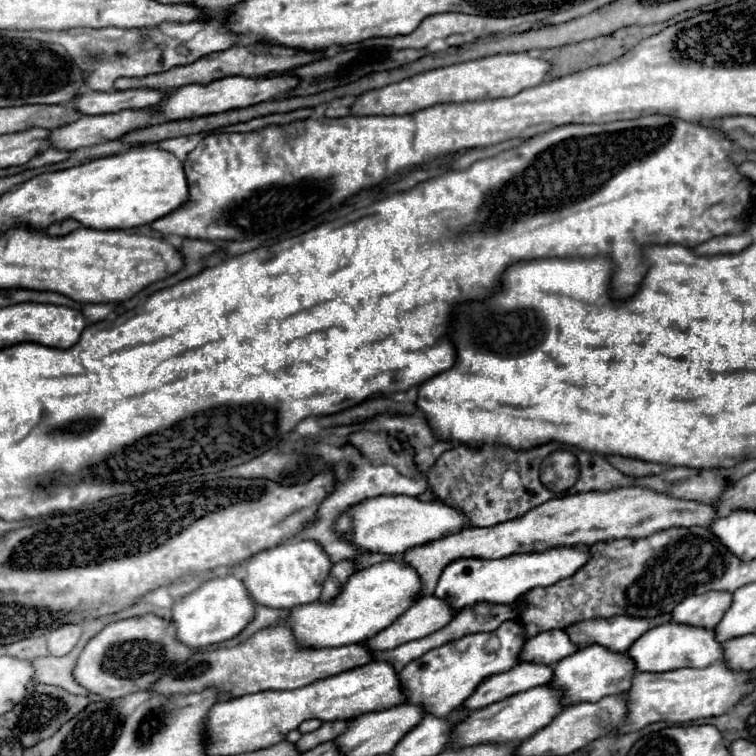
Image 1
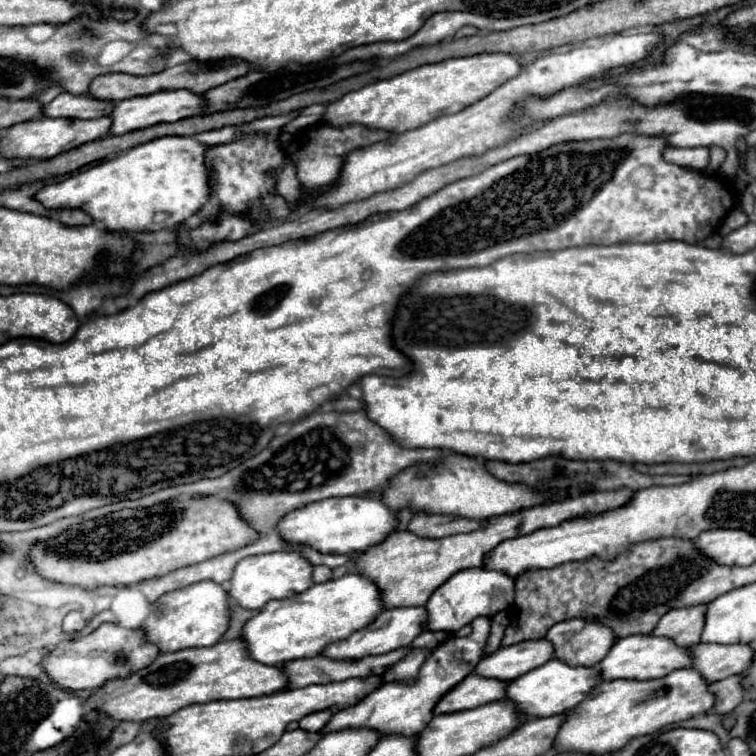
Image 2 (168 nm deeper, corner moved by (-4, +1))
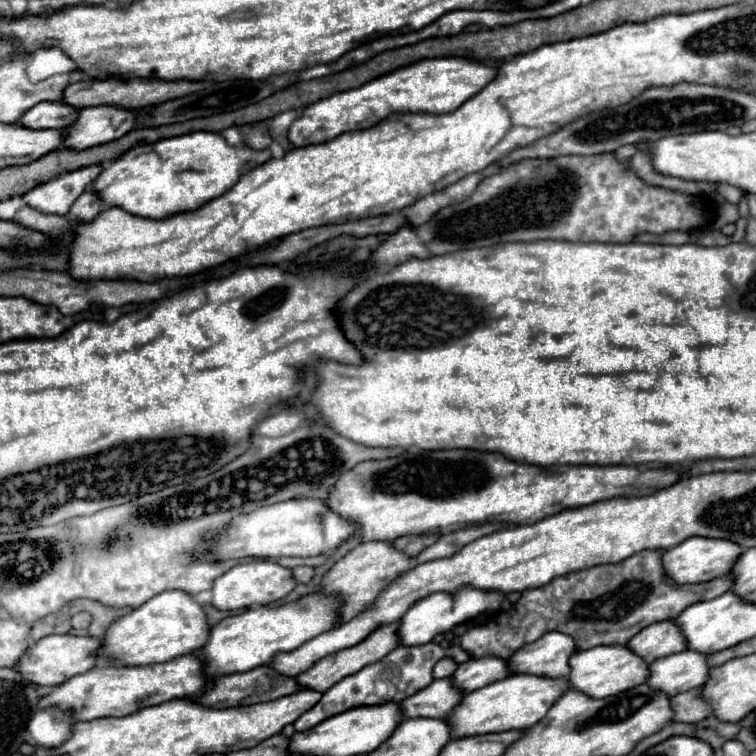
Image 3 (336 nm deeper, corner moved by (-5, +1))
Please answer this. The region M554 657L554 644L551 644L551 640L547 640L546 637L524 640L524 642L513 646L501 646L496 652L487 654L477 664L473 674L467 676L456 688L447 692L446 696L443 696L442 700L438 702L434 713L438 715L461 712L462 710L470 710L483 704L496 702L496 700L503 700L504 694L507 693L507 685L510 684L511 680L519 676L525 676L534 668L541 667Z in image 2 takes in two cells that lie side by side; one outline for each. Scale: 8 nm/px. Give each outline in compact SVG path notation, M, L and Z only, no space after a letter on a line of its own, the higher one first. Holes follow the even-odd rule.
M547 638L524 640L513 646L501 646L479 662L474 674L498 680L514 680L525 676L554 658L554 644Z
M470 674L456 688L452 688L446 696L443 696L434 713L438 715L461 712L496 702L496 700L503 700L509 684L509 680L498 680L498 678L486 678L486 676L479 674Z

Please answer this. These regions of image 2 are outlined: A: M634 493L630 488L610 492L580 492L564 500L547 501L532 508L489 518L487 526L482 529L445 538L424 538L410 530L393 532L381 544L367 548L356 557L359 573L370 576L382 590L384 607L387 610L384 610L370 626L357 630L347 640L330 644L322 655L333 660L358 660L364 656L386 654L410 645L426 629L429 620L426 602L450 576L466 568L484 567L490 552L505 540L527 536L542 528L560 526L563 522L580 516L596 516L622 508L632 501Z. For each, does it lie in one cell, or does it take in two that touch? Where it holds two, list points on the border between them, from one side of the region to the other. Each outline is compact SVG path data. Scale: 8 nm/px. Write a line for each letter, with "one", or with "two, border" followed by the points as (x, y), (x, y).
A: two, border (424, 606), (409, 605), (387, 609)

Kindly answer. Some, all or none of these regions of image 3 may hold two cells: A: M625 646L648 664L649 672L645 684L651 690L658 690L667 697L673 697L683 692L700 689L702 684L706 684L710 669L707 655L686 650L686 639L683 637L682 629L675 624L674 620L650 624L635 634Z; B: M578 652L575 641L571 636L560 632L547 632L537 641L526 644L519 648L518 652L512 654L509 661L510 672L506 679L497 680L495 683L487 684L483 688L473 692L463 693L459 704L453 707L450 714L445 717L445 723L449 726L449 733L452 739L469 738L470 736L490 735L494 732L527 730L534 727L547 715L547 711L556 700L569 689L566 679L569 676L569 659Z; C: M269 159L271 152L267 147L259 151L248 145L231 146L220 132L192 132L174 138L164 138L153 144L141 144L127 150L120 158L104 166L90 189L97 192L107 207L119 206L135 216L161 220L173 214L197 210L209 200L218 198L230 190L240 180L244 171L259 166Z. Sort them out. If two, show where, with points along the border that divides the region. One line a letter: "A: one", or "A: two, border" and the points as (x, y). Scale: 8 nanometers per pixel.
A: two, border (685, 650), (654, 659), (648, 665)
B: two, border (509, 675), (522, 673), (565, 679)
C: one

